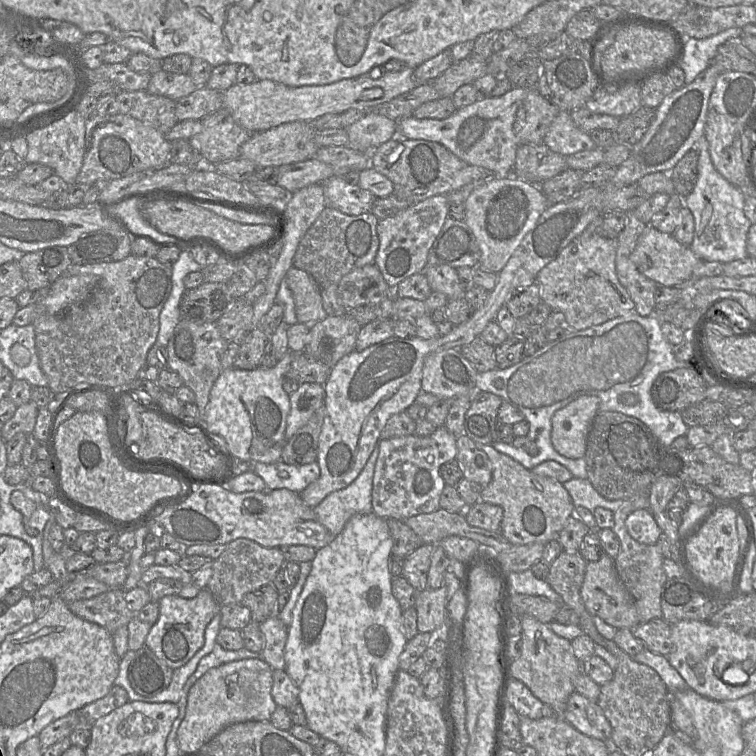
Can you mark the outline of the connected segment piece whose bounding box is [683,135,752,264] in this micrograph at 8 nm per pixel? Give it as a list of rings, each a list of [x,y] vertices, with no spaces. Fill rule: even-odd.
[[[704,135],[698,139],[692,150],[696,150],[699,155],[697,181],[691,193],[683,198],[683,205],[691,211],[695,223],[690,249],[701,261],[726,264],[744,259],[748,257],[746,239],[752,225],[743,211],[745,195],[715,169]]]

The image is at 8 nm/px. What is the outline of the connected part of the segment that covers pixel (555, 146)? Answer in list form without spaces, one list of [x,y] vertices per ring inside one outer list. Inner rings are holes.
[[[560,110],[553,120],[544,144],[553,152],[569,156],[596,147],[589,133],[580,130],[573,122],[570,111]]]

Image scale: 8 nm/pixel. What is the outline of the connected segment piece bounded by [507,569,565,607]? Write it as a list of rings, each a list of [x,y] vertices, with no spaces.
[[[531,569],[523,572],[511,572],[507,578],[507,587],[512,594],[545,596],[562,607],[562,597],[545,581],[537,578]]]

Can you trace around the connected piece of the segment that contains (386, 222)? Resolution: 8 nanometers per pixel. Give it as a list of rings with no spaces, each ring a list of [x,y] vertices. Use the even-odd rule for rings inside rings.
[[[436,195],[379,220],[377,234],[379,248],[374,264],[385,282],[394,290],[411,275],[424,272],[431,246],[448,216],[449,202],[446,195]]]

